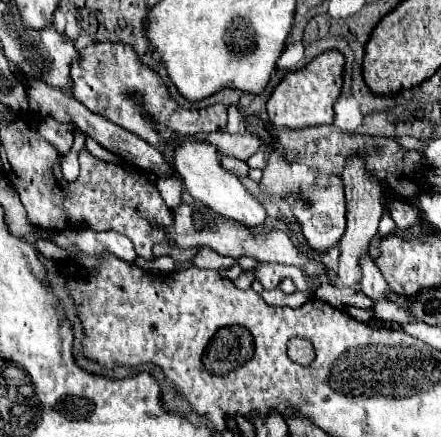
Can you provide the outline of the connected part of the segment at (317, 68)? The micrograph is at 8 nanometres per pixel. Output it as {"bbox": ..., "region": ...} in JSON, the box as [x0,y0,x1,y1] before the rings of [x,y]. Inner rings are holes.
{"bbox":[267,49,343,127],"region":[[[329,49],[313,57],[303,69],[287,73],[267,101],[271,123],[275,127],[311,127],[315,123],[333,123],[333,105],[343,87],[343,67],[343,53]]]}

